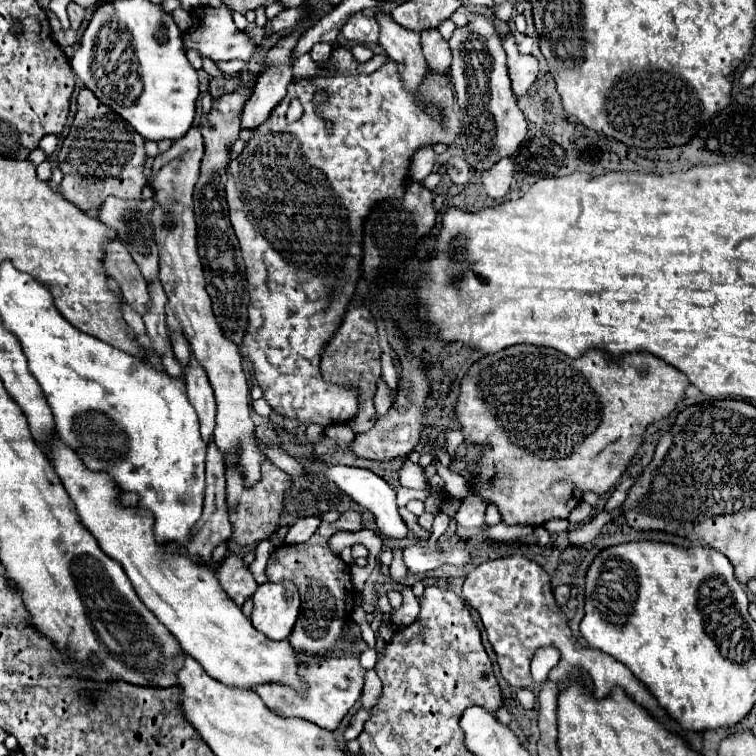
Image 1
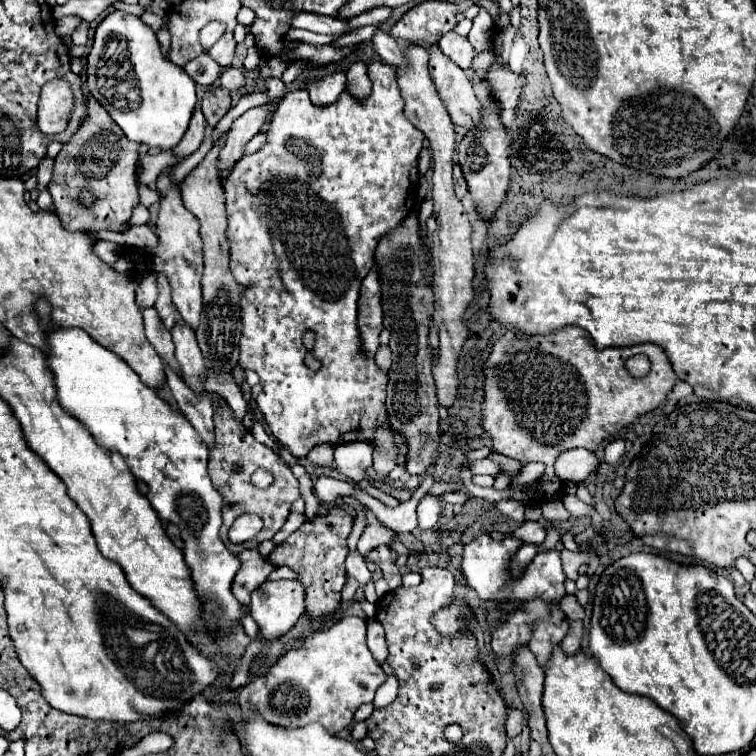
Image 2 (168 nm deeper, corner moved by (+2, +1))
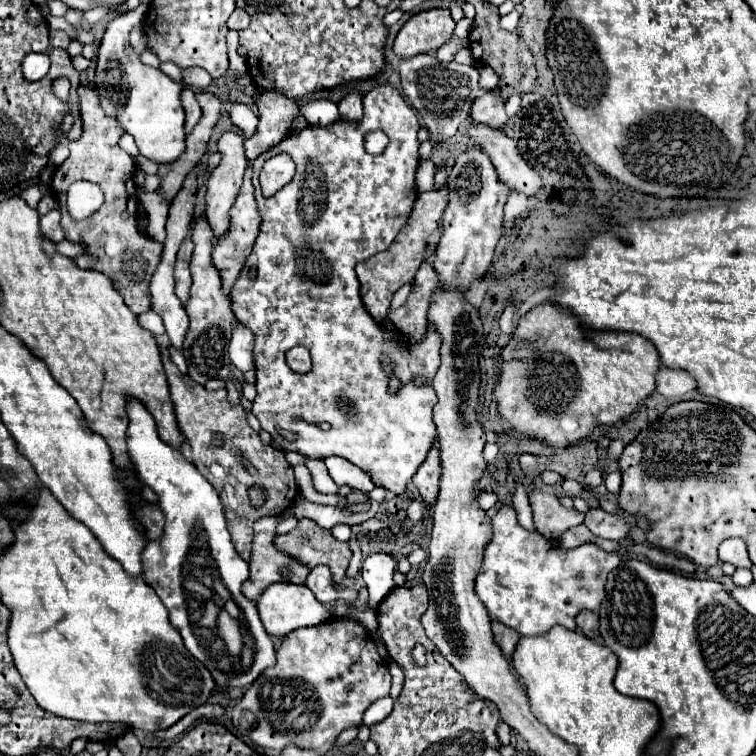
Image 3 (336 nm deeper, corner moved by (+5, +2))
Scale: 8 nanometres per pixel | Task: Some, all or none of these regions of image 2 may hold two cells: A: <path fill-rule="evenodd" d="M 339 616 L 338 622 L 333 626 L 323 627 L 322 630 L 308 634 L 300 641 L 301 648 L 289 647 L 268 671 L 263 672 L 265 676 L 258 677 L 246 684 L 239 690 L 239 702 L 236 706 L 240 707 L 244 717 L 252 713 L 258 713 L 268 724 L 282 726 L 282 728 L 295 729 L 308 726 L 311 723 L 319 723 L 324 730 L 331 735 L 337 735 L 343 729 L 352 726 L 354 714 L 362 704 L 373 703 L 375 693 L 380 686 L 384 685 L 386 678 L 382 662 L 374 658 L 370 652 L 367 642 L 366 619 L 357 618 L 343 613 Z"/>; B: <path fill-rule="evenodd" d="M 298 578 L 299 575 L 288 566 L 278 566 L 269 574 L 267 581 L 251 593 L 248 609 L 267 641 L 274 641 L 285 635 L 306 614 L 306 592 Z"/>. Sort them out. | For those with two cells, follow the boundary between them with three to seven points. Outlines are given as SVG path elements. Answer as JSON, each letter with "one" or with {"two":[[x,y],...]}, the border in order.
{"A":"one","B":{"two":[[267,580],[270,579],[272,581],[283,578],[294,578],[297,580]]}}

